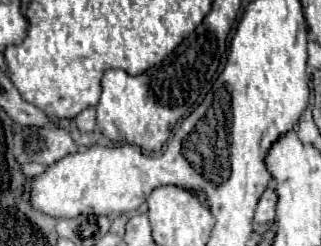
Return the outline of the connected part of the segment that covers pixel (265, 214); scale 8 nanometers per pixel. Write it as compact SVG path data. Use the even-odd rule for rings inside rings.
M270 181L268 189L262 193L258 207L256 207L256 215L254 215L254 223L256 225L264 225L268 221L274 221L274 205L276 205L276 193L274 193L276 183Z

